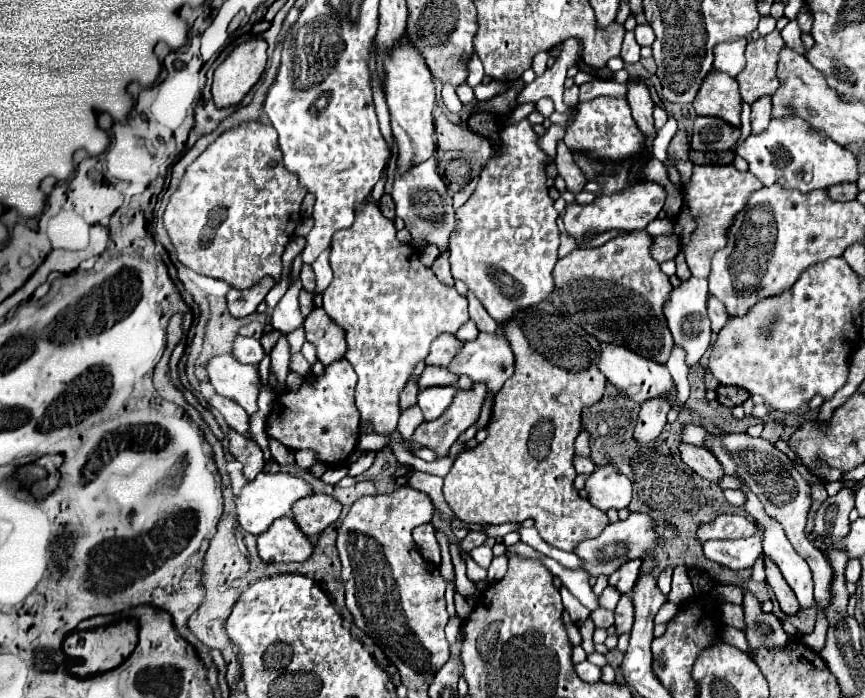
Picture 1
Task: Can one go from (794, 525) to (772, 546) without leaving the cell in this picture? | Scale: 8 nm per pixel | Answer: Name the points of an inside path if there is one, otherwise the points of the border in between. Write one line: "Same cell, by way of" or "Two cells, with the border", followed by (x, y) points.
Two cells, with the border (751, 491), (760, 500), (764, 511), (784, 528), (789, 542), (797, 551), (797, 554), (805, 559), (805, 562), (807, 562), (811, 569), (814, 582)

